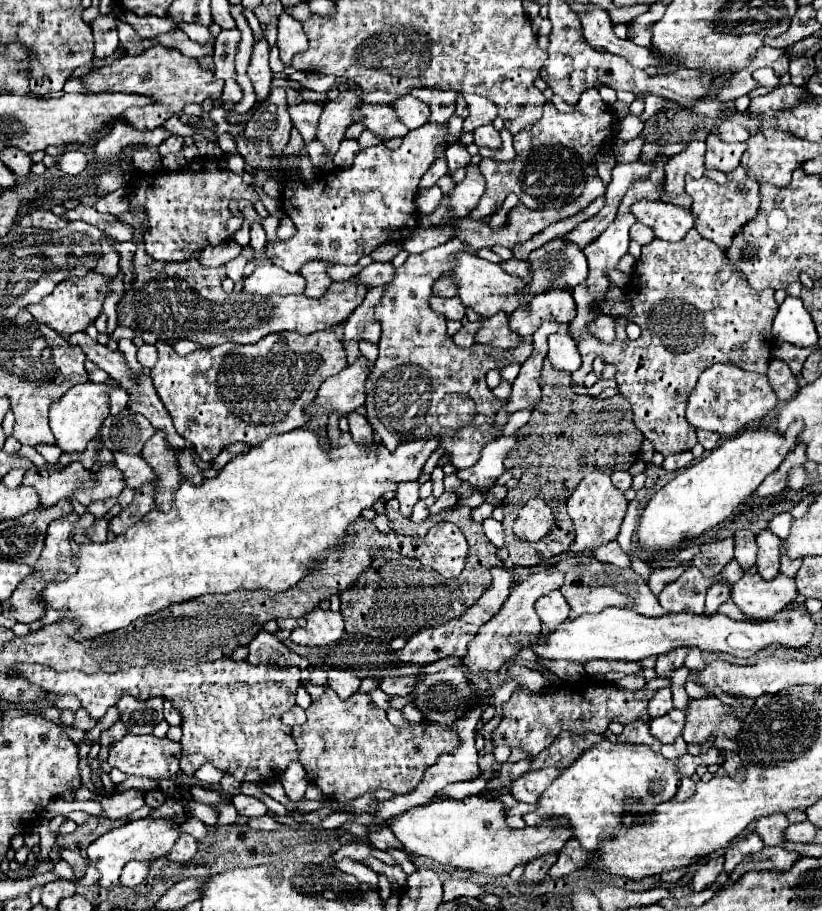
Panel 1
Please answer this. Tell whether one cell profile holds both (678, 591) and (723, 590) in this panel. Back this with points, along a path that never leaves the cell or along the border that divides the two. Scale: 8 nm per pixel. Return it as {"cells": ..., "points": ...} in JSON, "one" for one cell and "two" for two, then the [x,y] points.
{"cells":"two","points":[[703,613],[706,602],[707,590],[711,588],[713,584],[726,583]]}

